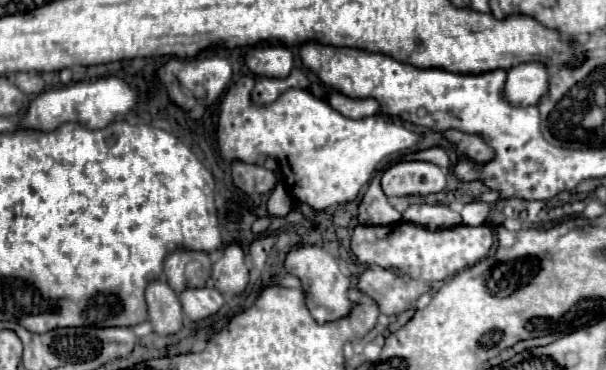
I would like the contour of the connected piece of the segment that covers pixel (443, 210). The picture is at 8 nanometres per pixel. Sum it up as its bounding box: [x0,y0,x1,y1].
[402,205,462,229]

